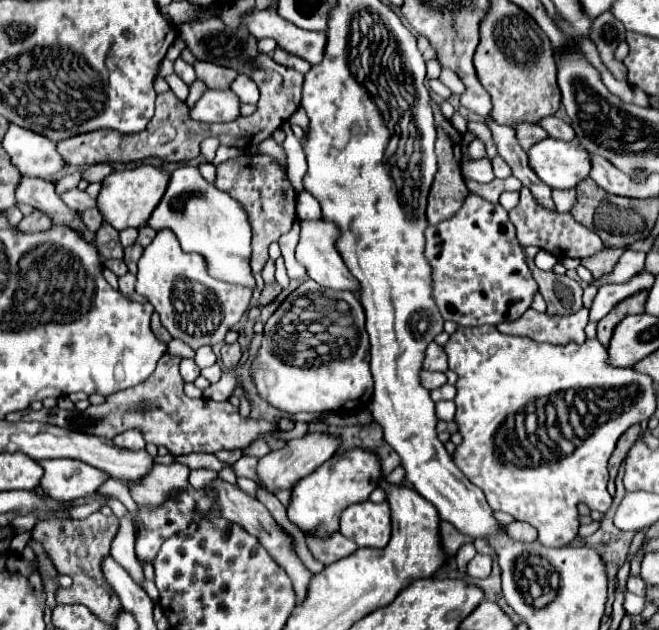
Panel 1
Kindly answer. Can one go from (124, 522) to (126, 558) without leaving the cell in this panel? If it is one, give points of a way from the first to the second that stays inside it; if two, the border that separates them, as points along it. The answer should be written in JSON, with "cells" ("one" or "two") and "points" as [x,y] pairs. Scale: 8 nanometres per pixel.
{"cells":"one","points":[[125,540]]}

